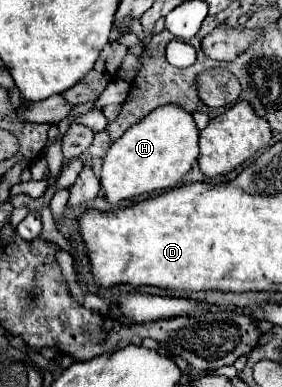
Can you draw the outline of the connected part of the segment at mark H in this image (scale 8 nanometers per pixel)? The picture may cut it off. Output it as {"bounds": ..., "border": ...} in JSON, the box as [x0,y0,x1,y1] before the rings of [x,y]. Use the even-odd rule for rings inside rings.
{"bounds":[101,105,199,203],"border":[[[175,105],[157,107],[155,111],[151,111],[151,115],[143,119],[143,123],[127,129],[103,157],[101,187],[107,201],[117,203],[159,189],[177,187],[177,183],[193,167],[193,161],[199,155],[197,137],[199,129],[189,111],[183,111]]]}

